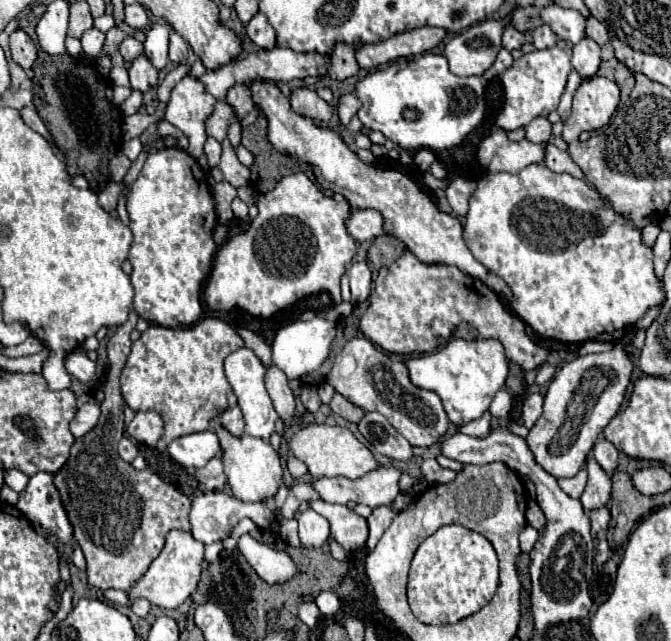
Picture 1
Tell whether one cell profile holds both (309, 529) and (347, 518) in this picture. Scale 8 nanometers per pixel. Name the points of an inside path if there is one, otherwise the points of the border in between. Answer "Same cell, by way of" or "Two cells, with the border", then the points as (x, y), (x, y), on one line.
Two cells, with the border (309, 507), (328, 520), (331, 537)

